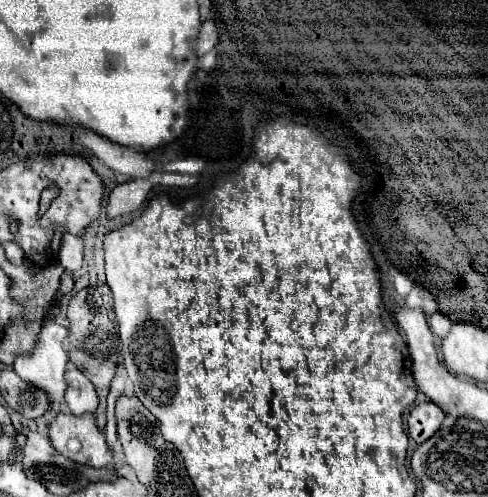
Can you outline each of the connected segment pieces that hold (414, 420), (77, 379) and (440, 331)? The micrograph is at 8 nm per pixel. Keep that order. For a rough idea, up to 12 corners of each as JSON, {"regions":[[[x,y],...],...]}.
{"regions":[[[435,402],[417,404],[407,432],[421,444],[439,430],[445,412]],[[69,368],[65,400],[73,414],[97,410],[97,392]],[[441,312],[429,318],[431,332],[443,340],[451,322]]]}

